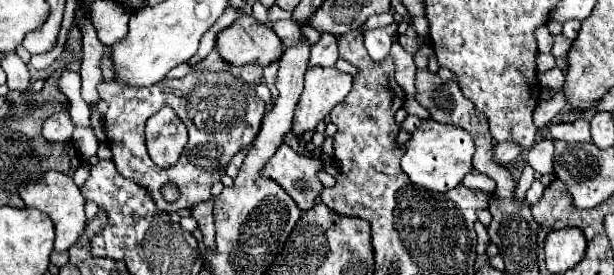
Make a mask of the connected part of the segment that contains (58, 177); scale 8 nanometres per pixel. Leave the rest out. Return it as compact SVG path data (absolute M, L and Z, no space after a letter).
M57 171L45 173L45 177L41 181L21 185L19 197L25 201L27 207L35 207L35 209L39 209L51 217L51 221L55 225L55 251L59 251L59 253L67 251L77 241L79 233L83 233L85 221L87 221L85 209L83 209L85 199L69 175L63 175Z

